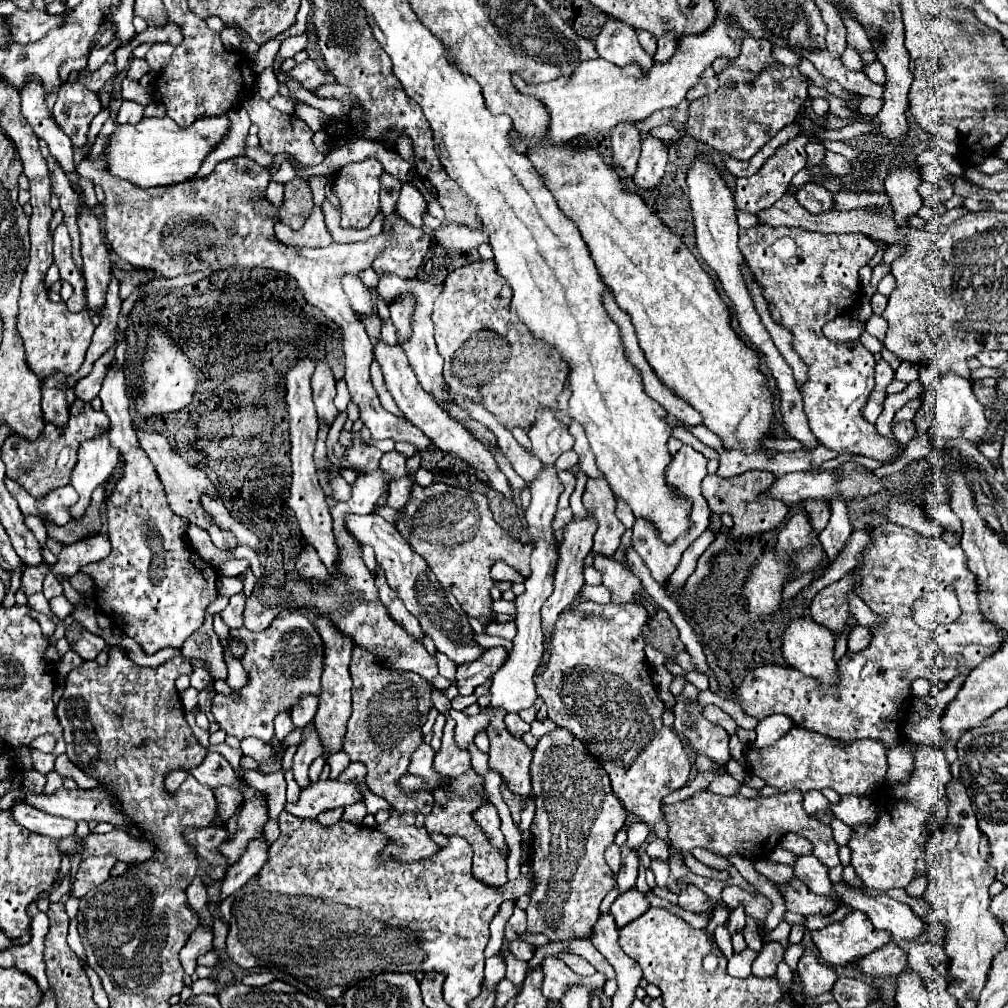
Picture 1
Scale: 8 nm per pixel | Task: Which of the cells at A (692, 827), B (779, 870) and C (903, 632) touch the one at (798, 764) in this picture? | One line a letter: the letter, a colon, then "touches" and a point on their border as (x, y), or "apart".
A: touches (793, 789)
B: apart
C: touches (840, 740)

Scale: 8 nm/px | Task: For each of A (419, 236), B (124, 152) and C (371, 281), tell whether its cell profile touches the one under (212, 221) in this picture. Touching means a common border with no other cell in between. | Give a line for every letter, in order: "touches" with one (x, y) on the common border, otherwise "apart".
A: touches (385, 245)
B: touches (135, 183)
C: touches (363, 269)

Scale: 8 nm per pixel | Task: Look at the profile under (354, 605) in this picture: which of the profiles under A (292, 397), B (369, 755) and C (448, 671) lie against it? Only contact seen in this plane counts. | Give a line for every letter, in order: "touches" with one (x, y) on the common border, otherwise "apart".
A: touches (335, 540)
B: touches (417, 674)
C: touches (436, 663)

